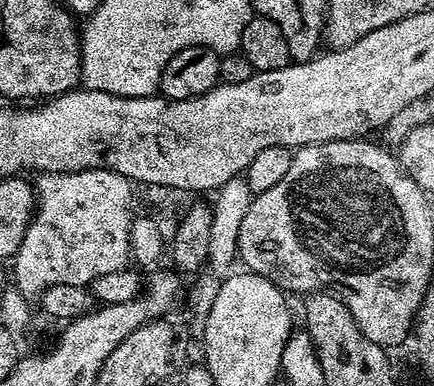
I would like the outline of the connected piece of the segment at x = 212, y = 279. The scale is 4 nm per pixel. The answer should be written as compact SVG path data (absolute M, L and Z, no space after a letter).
M237 176L227 181L221 188L218 188L214 194L215 201L212 202L213 215L211 223L210 244L208 246L208 257L205 260L200 273L193 295L193 315L191 317L191 333L197 338L197 341L202 340L205 336L205 327L207 315L211 311L211 306L214 305L215 299L218 296L219 289L222 288L225 281L232 274L233 261L237 259L237 241L239 229L242 227L243 219L247 215L247 209L252 203L252 191L247 185L244 176Z

